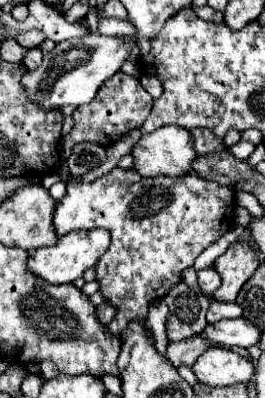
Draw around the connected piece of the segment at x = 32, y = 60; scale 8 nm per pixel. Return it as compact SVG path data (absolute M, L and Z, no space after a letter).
M33 46L33 48L29 48L27 54L23 56L21 64L23 64L25 68L29 68L29 70L35 70L35 68L41 64L41 56L43 56L41 48L39 48L39 46Z

